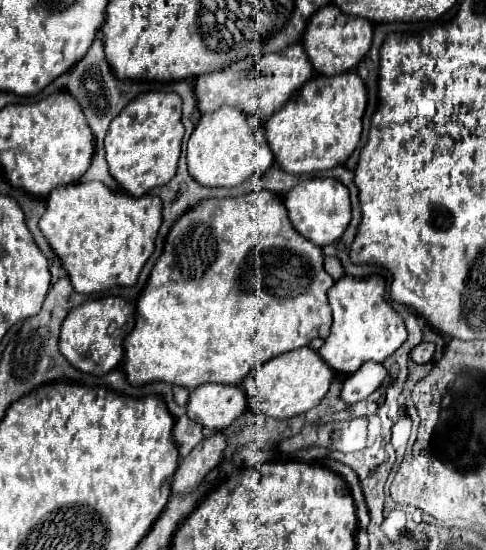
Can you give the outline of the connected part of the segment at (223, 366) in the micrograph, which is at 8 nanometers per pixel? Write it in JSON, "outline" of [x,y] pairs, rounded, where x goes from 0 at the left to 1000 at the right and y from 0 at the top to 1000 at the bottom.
{"outline":[[[523,347],[514,355],[477,358],[477,362],[420,362],[416,369],[407,369],[403,376],[383,384],[383,391],[374,391],[374,398],[366,398],[354,409],[354,416],[342,431],[337,460],[329,464],[325,478],[317,482],[309,507],[300,515],[300,525],[292,529],[292,536],[280,551],[284,580],[280,580],[276,602],[259,613],[259,624],[255,624],[255,671],[259,671],[263,696],[296,700],[309,693],[342,693],[354,700],[383,704],[391,711],[420,696],[494,700],[523,667],[535,667],[539,660],[547,660],[580,642],[626,631],[646,613],[663,613],[663,616],[675,613],[679,591],[683,591],[683,573],[679,573],[679,555],[675,555],[671,533],[683,518],[687,518],[683,504],[667,493],[663,453],[650,449],[646,442],[638,442],[634,435],[626,435],[621,427],[613,427],[613,420],[605,420],[601,405],[593,402],[588,376],[572,355],[564,355],[556,347]]]}

